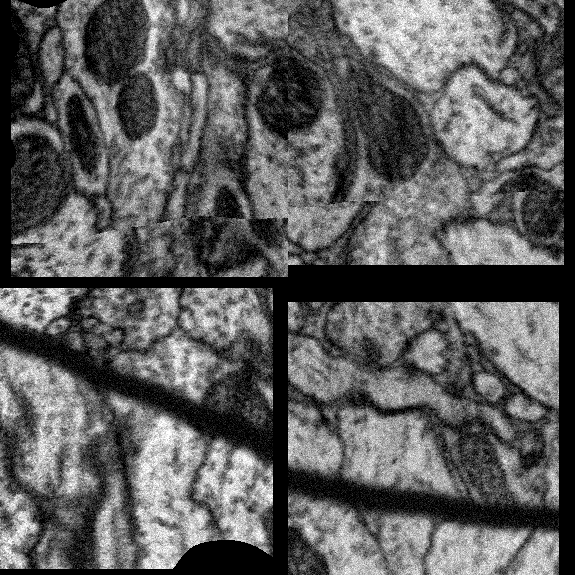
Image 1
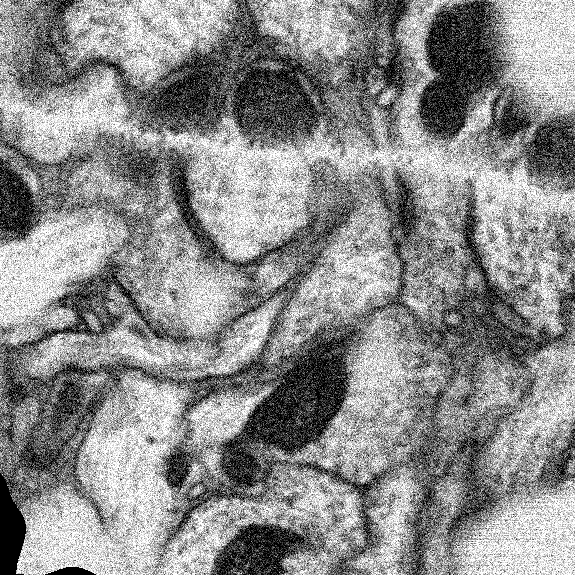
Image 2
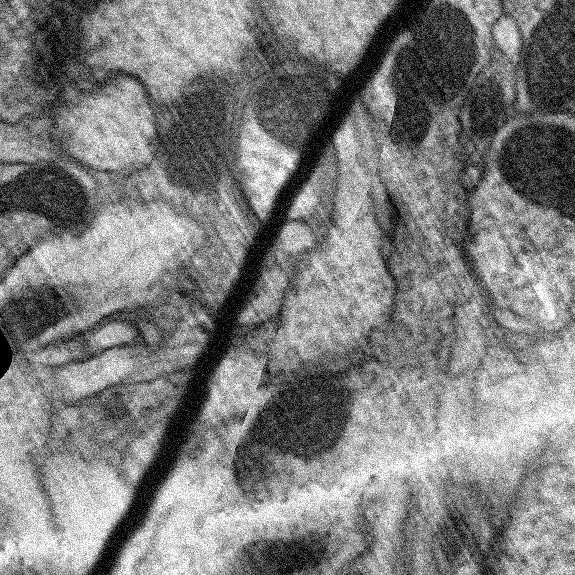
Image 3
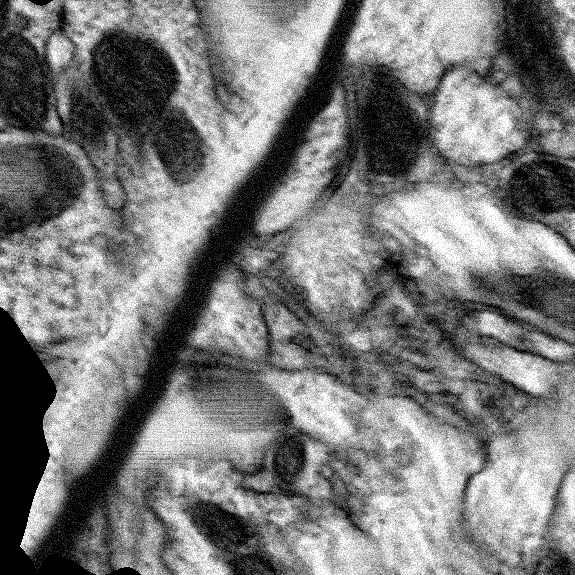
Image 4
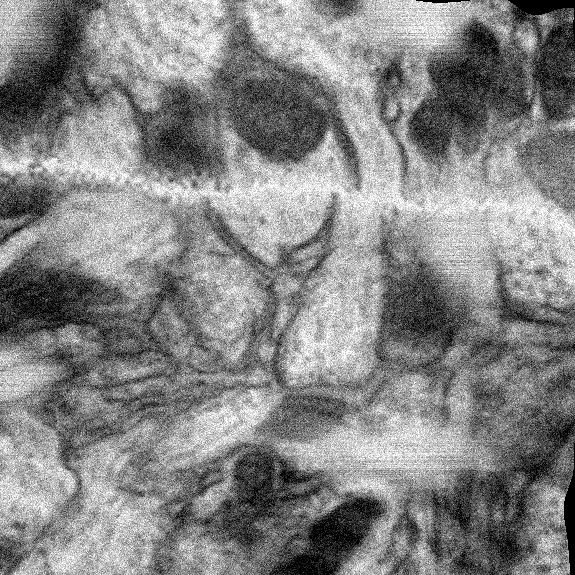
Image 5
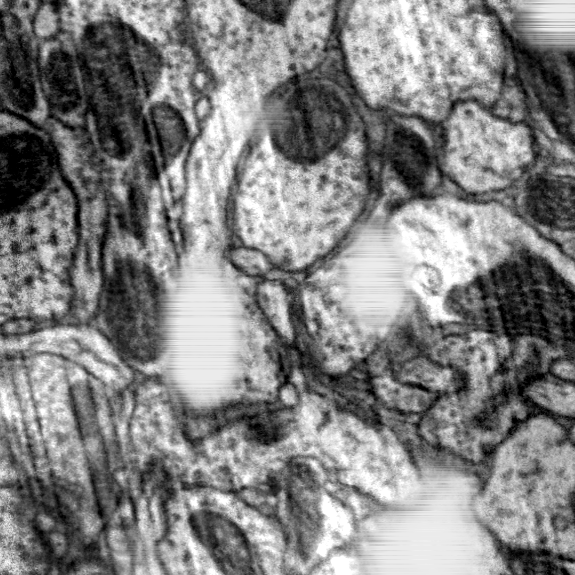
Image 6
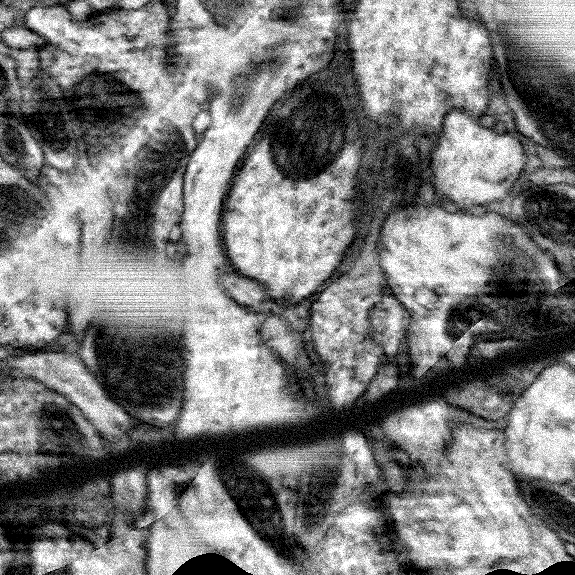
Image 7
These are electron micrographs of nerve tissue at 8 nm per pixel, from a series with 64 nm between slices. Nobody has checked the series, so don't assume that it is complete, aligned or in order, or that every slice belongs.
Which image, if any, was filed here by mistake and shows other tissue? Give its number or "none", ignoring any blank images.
none

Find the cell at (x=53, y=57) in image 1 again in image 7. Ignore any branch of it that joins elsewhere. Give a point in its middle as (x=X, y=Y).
(x=25, y=60)

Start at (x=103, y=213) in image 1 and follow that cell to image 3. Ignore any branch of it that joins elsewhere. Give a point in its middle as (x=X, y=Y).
(x=471, y=175)

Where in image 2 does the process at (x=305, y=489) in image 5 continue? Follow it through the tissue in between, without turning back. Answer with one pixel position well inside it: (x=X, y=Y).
(x=254, y=490)

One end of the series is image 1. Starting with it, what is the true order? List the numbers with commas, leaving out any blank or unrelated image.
1, 2, 3, 4, 5, 6, 7

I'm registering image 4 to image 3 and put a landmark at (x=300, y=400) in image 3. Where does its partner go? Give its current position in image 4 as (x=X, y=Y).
(x=239, y=378)

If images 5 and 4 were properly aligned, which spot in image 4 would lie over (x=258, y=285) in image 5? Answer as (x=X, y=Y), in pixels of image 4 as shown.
(x=283, y=259)

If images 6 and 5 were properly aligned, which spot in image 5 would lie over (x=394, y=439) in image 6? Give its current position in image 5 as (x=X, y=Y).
(x=164, y=428)

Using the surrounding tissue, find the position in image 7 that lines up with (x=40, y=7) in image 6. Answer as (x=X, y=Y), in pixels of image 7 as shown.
(x=23, y=58)

